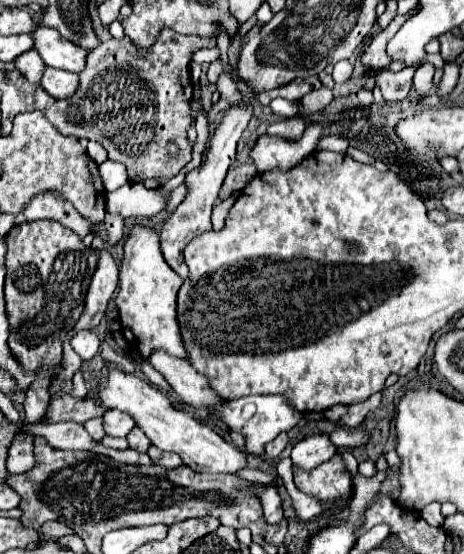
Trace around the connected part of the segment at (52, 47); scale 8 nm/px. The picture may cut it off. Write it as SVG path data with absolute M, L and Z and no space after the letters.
M39 26L33 36L33 50L39 52L43 62L53 68L81 72L85 68L87 50L65 40L57 30Z

